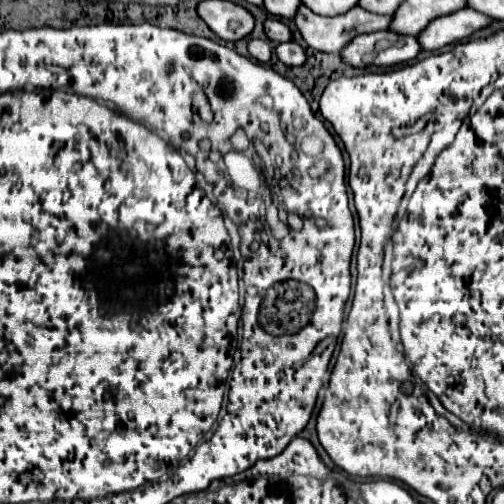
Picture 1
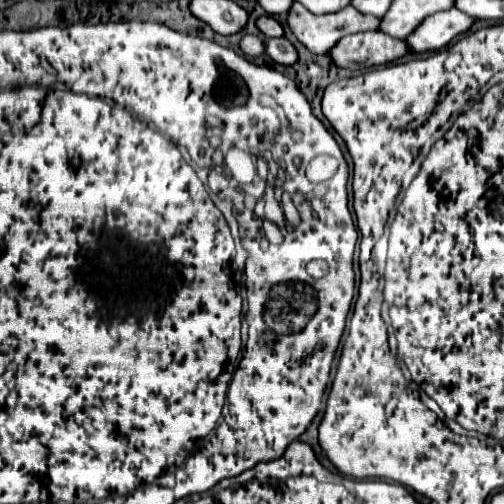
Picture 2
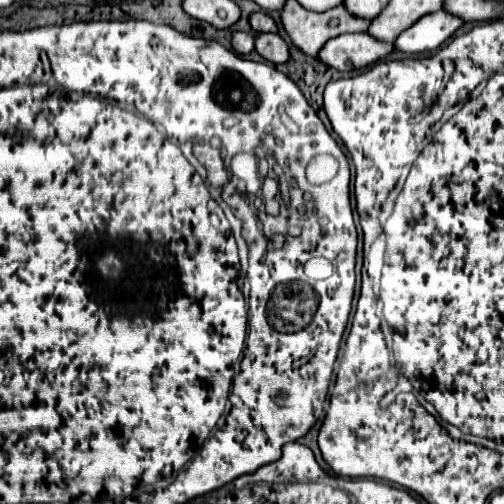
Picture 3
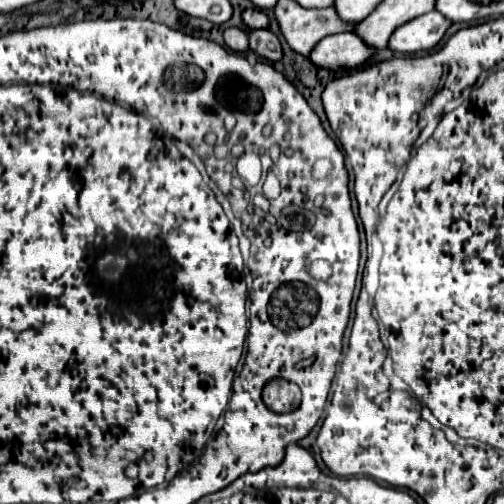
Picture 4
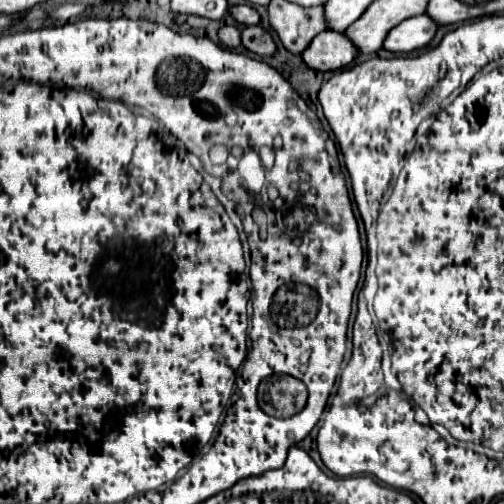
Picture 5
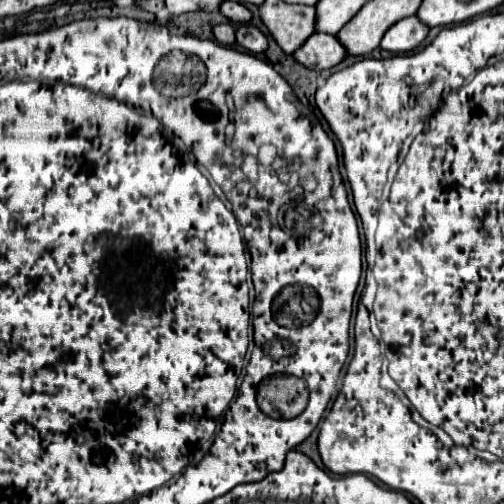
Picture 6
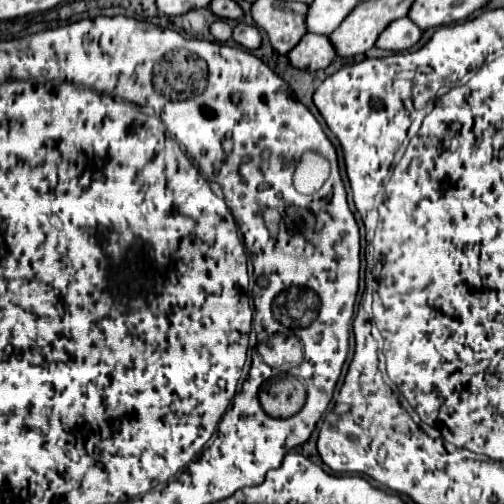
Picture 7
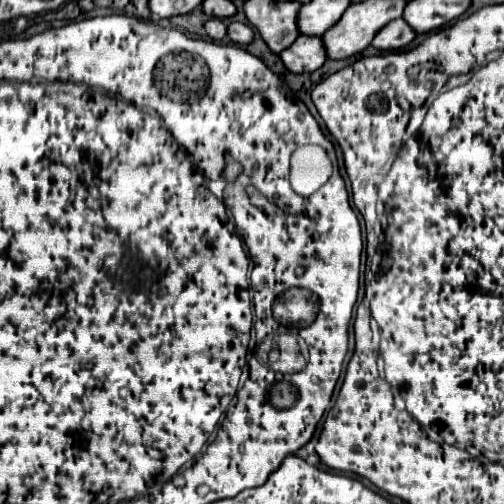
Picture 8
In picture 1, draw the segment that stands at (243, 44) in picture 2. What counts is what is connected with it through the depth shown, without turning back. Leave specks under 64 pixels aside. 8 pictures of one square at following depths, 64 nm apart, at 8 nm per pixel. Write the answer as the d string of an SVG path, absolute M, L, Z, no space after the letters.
M250 40L248 42L248 52L252 58L256 58L258 62L268 62L270 60L270 44L264 40Z

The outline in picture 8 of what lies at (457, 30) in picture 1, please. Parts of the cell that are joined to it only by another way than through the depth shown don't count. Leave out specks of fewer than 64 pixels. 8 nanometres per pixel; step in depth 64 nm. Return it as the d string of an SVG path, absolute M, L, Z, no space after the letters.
M402 18L398 20L392 20L390 24L386 24L372 40L372 46L378 48L378 50L398 50L406 44L410 44L414 40L414 30L404 24Z

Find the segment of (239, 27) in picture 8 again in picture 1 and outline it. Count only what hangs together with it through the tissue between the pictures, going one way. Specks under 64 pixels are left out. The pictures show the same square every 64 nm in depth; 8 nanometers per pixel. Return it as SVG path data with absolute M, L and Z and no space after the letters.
M284 42L284 44L276 44L274 46L274 54L278 56L280 62L284 62L286 66L300 66L306 60L304 50L296 44L296 42Z

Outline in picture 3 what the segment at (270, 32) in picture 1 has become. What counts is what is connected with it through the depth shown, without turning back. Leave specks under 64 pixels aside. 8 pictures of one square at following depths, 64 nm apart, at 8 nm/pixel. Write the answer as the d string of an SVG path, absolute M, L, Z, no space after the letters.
M266 12L250 14L248 22L250 22L252 30L256 30L256 32L276 32L276 24L274 24L274 20Z

